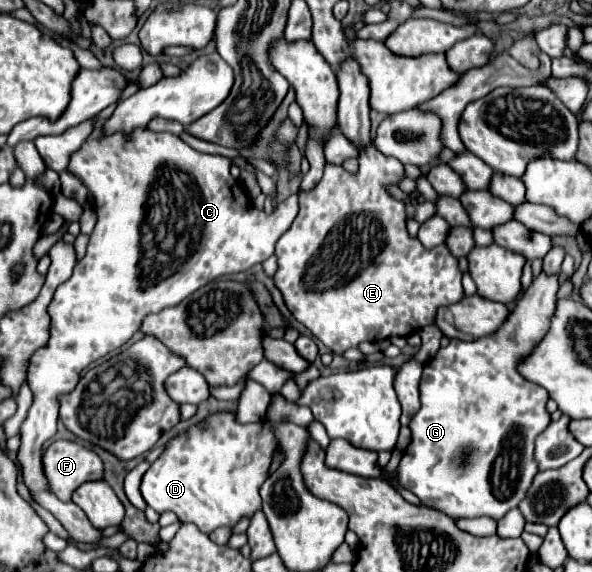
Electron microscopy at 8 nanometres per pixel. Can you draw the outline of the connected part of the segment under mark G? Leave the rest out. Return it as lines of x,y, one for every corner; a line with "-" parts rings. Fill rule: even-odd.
541,272
495,334
473,342
451,340
447,348
441,348
435,358
425,362
421,408
411,418
409,428
413,438
397,468
401,486
417,494
421,504
437,508
453,518
489,516
499,520
525,498
535,474
539,472
533,458
533,442
551,424
551,414
547,412
547,390
525,380
519,374
519,364
547,334
557,308
557,290
557,276
545,276

